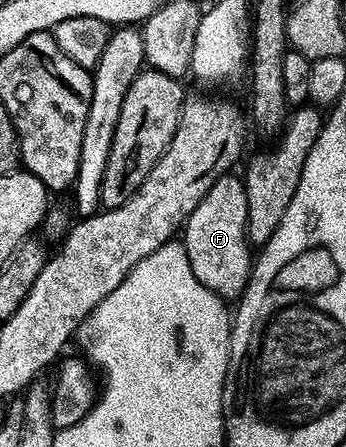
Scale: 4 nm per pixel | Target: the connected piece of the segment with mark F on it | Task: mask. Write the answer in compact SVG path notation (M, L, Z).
M228 174L213 182L203 201L195 207L193 214L189 214L181 229L181 243L187 252L189 266L193 266L197 282L227 302L239 300L251 277L253 248L247 239L248 214L243 181L238 175Z

